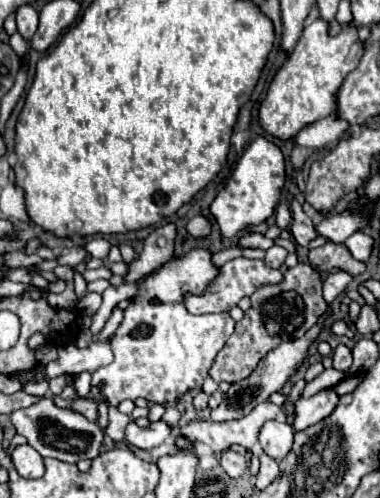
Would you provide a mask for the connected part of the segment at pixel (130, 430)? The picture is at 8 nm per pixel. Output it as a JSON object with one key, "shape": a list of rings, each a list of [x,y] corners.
{"shape":[[[129,422],[125,428],[125,440],[135,446],[135,448],[143,448],[143,450],[151,450],[157,448],[159,444],[163,444],[163,440],[167,436],[173,434],[173,428],[169,428],[165,422],[153,422],[147,428],[139,428],[135,422]]]}

